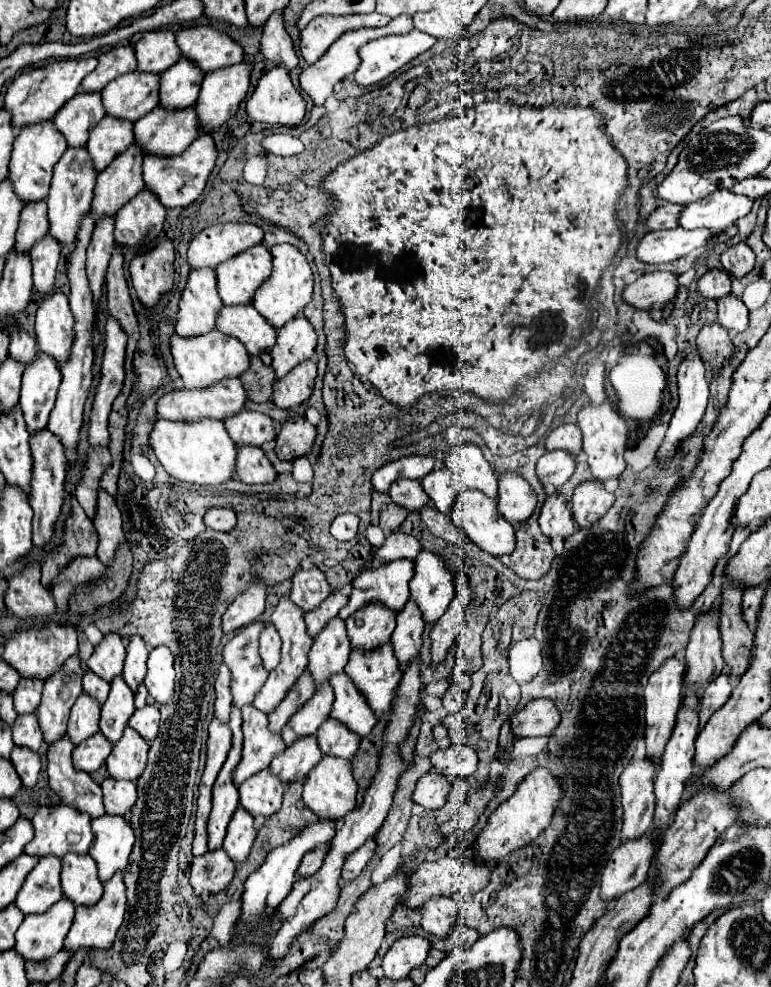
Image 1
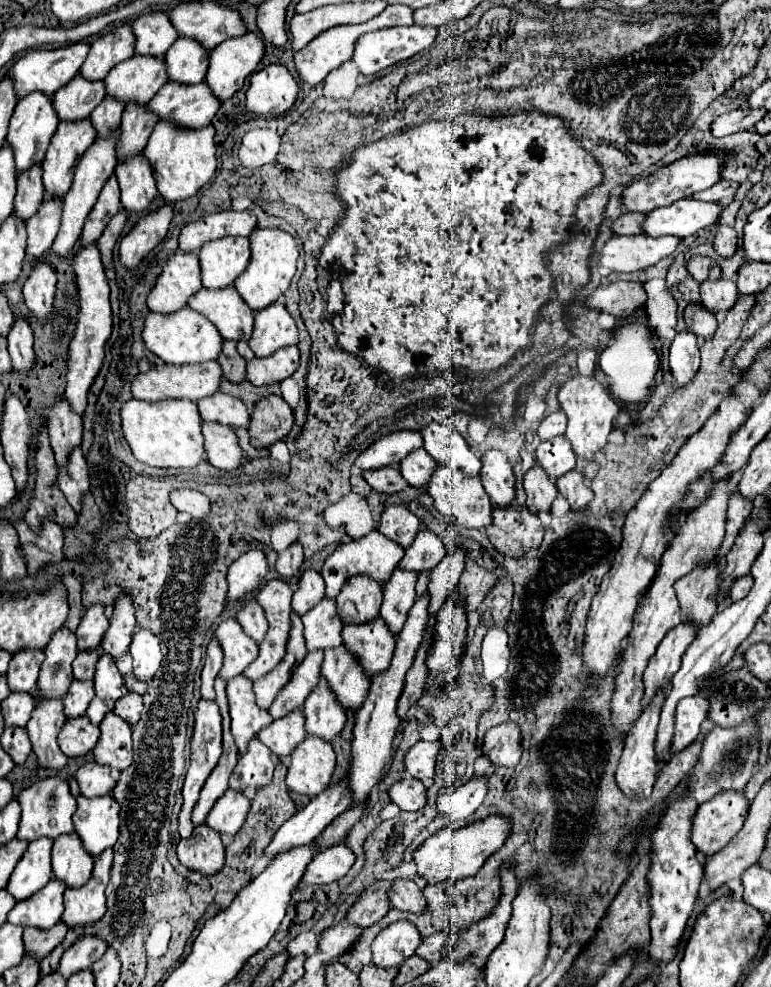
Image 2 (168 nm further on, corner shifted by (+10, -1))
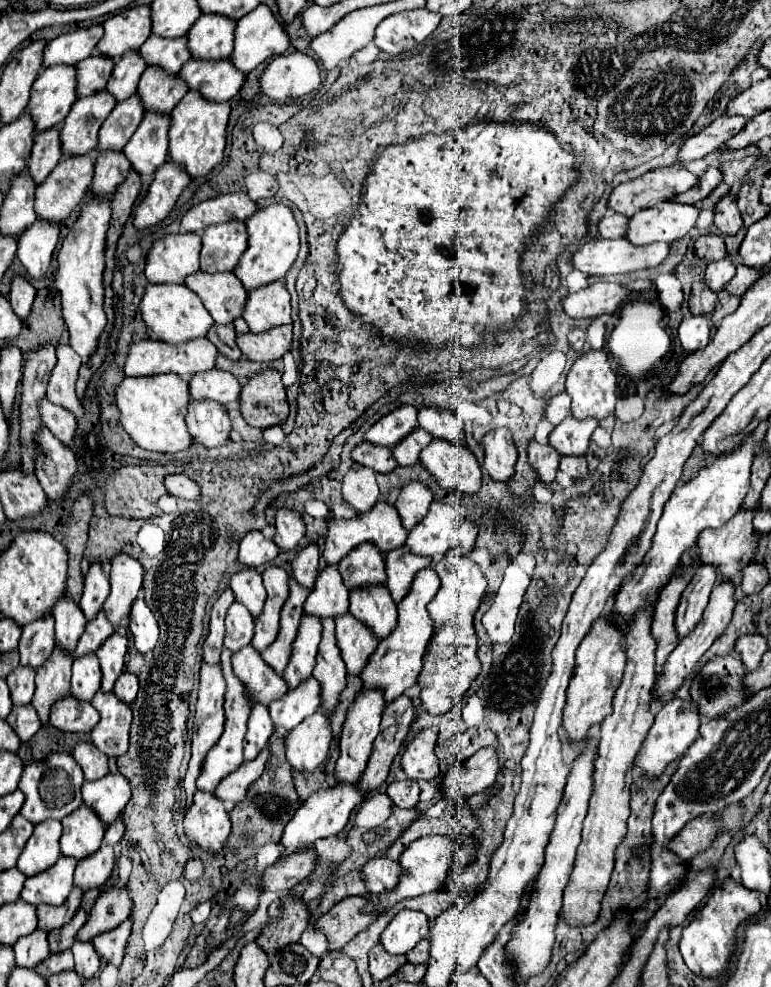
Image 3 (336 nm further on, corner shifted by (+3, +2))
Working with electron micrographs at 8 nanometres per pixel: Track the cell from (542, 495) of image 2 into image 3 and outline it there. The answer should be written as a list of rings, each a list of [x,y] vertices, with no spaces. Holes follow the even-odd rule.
[[[537,441],[529,443],[529,465],[537,473],[539,481],[545,485],[555,483],[555,475],[559,469],[559,453],[549,445],[539,445]]]

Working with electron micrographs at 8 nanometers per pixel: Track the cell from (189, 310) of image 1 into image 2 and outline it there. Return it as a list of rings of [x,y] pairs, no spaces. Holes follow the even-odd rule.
[[[178,250],[166,260],[146,304],[154,312],[174,312],[188,304],[190,294],[202,288],[198,254]]]

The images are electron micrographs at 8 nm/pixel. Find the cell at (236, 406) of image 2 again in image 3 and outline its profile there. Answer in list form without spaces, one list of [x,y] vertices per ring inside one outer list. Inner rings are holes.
[[[211,369],[191,379],[189,391],[193,399],[201,399],[201,401],[209,399],[209,401],[217,401],[223,407],[227,407],[229,403],[239,401],[241,385],[231,373],[221,371],[221,369]]]

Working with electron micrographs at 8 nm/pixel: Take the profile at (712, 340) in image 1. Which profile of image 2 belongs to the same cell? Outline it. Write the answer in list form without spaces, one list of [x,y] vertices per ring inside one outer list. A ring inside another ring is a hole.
[[[688,304],[684,310],[684,322],[702,340],[710,340],[714,330],[718,328],[714,314],[706,310],[702,304]]]

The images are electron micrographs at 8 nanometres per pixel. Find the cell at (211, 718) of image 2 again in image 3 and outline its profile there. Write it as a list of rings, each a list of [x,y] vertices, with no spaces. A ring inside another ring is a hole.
[[[201,665],[201,681],[199,681],[199,699],[195,705],[195,721],[193,721],[193,737],[191,737],[191,761],[189,761],[189,769],[183,781],[185,793],[187,793],[187,809],[189,803],[193,803],[193,795],[197,791],[197,777],[201,775],[203,763],[205,763],[205,755],[211,751],[211,747],[217,743],[217,739],[223,735],[223,727],[225,727],[225,715],[223,715],[223,693],[225,693],[225,679],[221,675],[221,667],[219,665]]]

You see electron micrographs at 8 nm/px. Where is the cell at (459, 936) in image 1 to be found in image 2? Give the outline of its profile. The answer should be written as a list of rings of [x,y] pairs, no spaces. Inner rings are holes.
[[[442,930],[442,932],[436,932],[436,934],[428,936],[428,938],[424,938],[420,942],[420,946],[416,948],[416,956],[426,958],[432,966],[436,966],[442,960],[442,946],[446,944],[446,934],[448,932]]]

